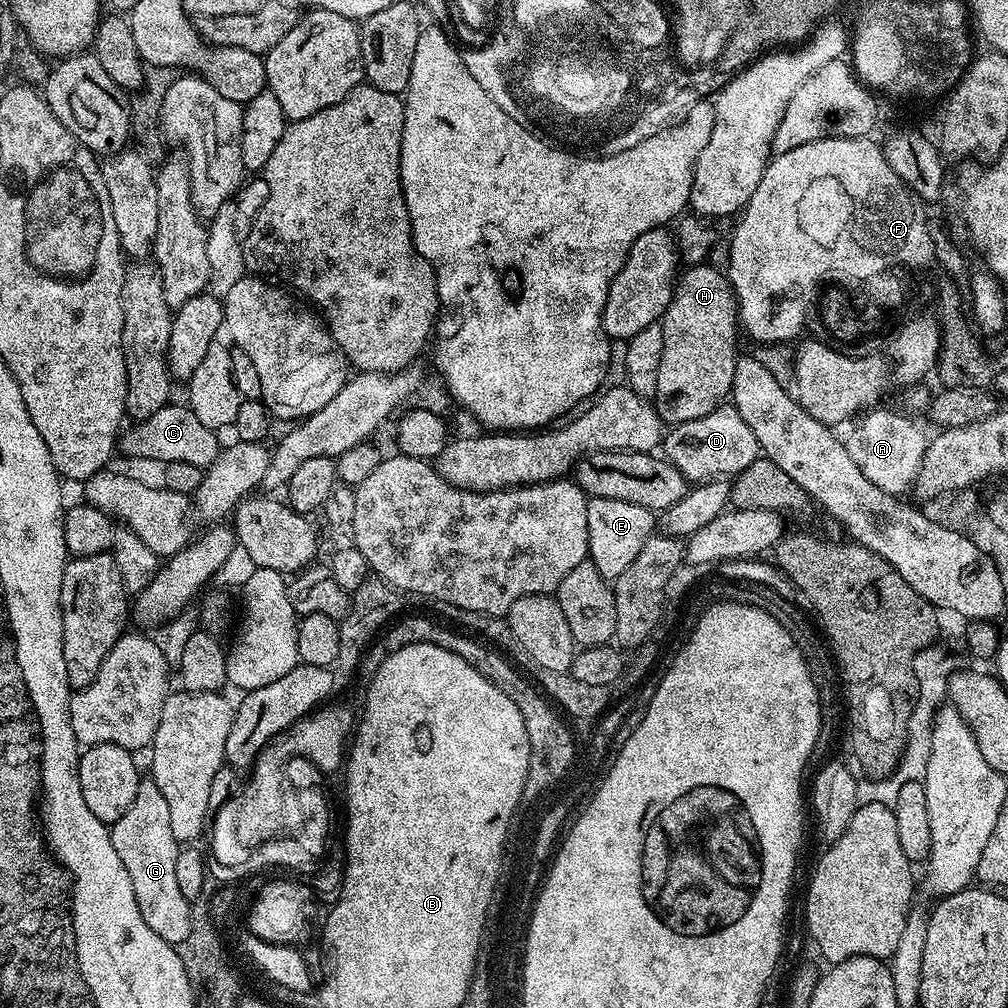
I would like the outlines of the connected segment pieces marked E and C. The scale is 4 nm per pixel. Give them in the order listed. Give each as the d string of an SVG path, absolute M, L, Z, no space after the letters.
M591 497L587 506L589 559L609 580L615 580L626 570L654 532L654 514L648 508L617 499Z
M169 402L166 406L162 406L162 410L158 410L158 414L150 414L150 418L133 423L132 429L125 431L119 437L118 448L122 453L133 456L136 460L160 460L161 465L170 462L190 462L190 466L198 466L199 468L208 469L218 458L222 441L219 440L217 429L210 426L202 426L202 421L192 412L187 403Z

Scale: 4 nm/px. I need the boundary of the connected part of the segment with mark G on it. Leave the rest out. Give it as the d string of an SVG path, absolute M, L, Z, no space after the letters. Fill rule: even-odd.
M151 778L141 779L138 794L130 802L130 810L110 826L114 850L130 874L130 883L134 885L134 898L146 926L158 934L166 943L173 946L183 945L192 929L192 901L182 895L177 881L177 859L182 845L174 838L170 830L170 810L166 807L166 798L158 790Z

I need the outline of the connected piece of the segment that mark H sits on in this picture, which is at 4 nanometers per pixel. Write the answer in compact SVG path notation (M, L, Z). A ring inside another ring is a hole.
M708 262L685 267L679 273L672 289L672 301L668 303L662 319L662 362L658 362L658 386L654 403L656 413L665 425L675 426L710 414L729 399L734 382L736 328L738 332L738 309L732 295L732 284L723 271L711 268Z

